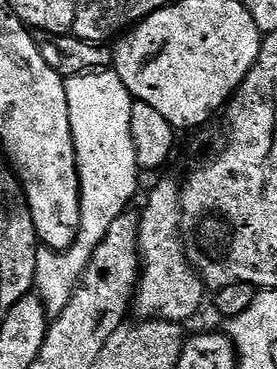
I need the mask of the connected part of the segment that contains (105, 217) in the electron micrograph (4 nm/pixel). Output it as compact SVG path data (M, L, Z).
M115 70L86 71L78 76L65 79L66 106L70 106L70 130L74 138L76 151L76 165L80 175L80 229L76 240L69 248L55 252L43 246L38 250L38 266L36 267L35 291L48 311L49 317L55 316L66 310L66 302L70 302L73 292L80 284L88 259L98 250L98 242L106 238L106 230L110 230L114 218L118 218L129 207L128 204L136 196L140 188L141 169L136 167L134 154L134 138L130 138L130 110L132 109L133 96L128 93L128 87Z

